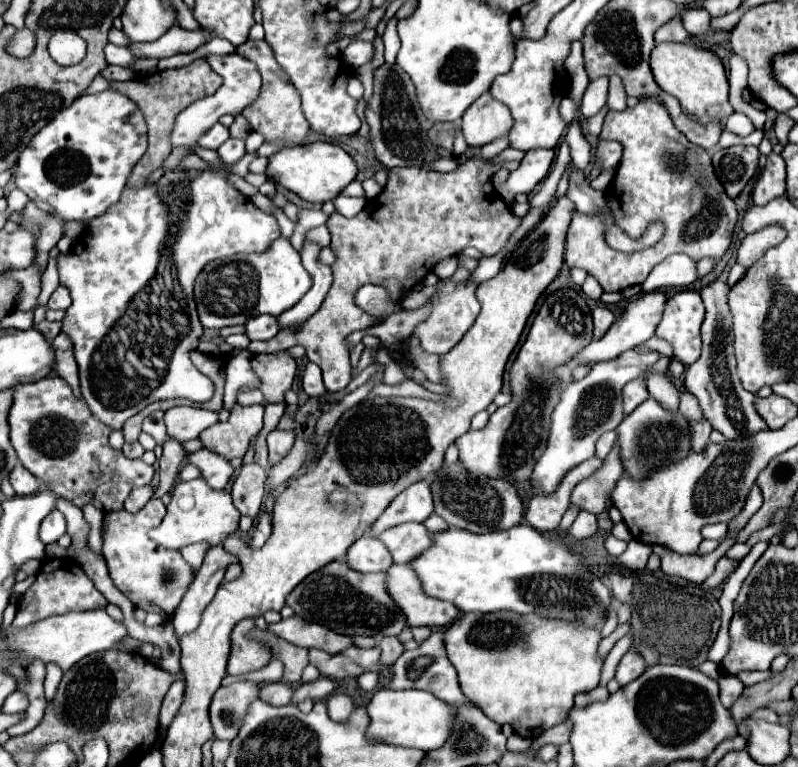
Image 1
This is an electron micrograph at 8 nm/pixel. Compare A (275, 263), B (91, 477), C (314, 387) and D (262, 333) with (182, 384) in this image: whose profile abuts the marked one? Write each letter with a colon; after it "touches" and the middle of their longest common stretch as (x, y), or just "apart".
A: touches (214, 260)
B: touches (95, 416)
C: apart
D: apart

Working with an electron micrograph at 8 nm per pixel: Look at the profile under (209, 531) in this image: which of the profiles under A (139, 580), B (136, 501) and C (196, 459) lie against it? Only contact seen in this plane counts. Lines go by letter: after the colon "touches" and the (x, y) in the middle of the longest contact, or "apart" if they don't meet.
A: touches (154, 540)
B: apart
C: touches (209, 485)

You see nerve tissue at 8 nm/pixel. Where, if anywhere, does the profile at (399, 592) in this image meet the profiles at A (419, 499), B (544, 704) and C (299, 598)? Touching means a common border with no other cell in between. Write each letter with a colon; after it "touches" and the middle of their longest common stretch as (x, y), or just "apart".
A: apart
B: touches (453, 621)
C: touches (395, 599)

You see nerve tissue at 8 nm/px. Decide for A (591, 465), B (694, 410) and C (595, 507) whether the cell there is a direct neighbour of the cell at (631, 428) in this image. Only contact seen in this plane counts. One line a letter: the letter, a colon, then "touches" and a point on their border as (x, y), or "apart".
A: apart
B: touches (684, 415)
C: touches (619, 456)

